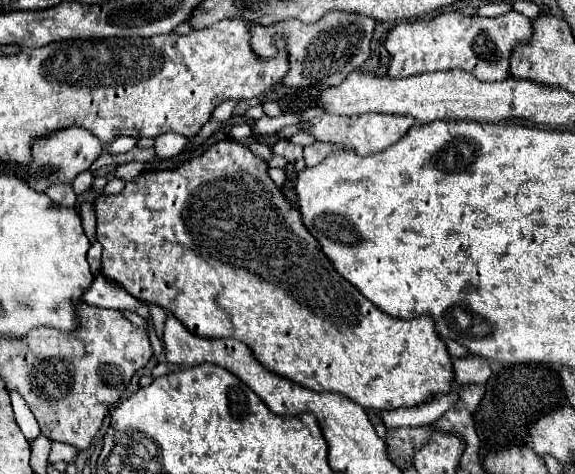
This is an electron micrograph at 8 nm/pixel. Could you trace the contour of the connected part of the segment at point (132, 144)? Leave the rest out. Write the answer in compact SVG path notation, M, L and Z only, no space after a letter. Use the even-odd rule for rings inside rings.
M121 135L119 139L109 143L109 153L127 153L131 149L137 147L137 137L129 137L129 135Z

